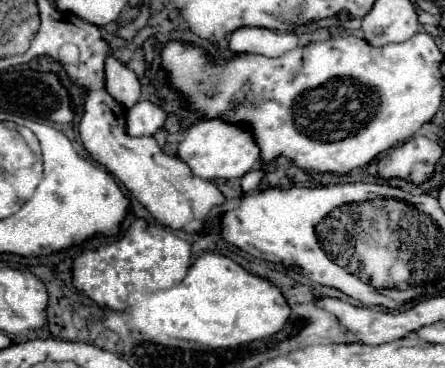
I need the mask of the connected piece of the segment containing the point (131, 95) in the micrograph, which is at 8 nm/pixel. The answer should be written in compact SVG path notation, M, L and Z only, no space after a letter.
M114 55L106 59L106 89L108 93L122 103L124 107L132 107L140 99L140 79L138 75L124 63L120 63Z

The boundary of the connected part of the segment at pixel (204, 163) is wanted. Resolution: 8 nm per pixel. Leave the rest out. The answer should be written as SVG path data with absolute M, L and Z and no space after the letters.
M216 117L202 119L188 129L184 141L178 147L178 157L184 159L190 165L192 173L200 179L234 179L242 177L254 165L258 165L260 149L252 129L246 123L228 123Z

